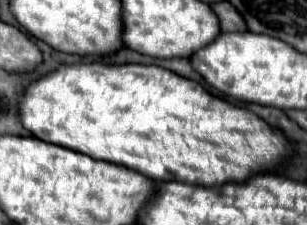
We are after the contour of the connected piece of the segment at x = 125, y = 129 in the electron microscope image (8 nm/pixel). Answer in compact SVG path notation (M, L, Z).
M89 62L89 64L61 64L59 68L47 72L45 76L41 76L39 80L31 82L27 88L23 88L19 92L19 120L23 124L23 128L27 132L31 132L31 136L41 138L43 142L51 142L57 146L65 146L71 150L77 150L81 154L87 154L95 160L105 160L111 164L119 164L131 170L141 172L143 176L151 178L151 180L177 180L177 182L189 182L189 184L205 184L205 186L217 186L223 182L243 182L253 174L271 170L277 166L277 162L281 158L285 158L291 150L291 144L285 140L285 136L271 128L267 122L263 122L261 118L257 118L253 112L245 110L245 108L237 108L231 106L229 102L211 96L199 82L187 80L171 70L159 68L159 66L145 66L145 64L103 64L103 62Z

